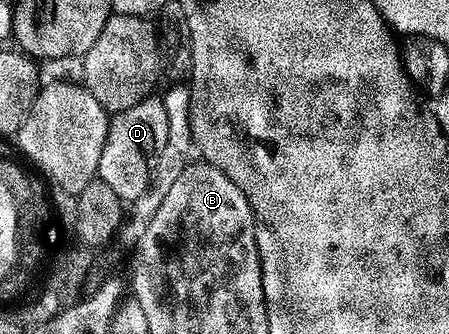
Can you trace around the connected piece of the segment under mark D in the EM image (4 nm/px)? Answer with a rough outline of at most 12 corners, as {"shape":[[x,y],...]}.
{"shape":[[153,94],[109,119],[99,179],[120,200],[152,183],[166,146]]}

